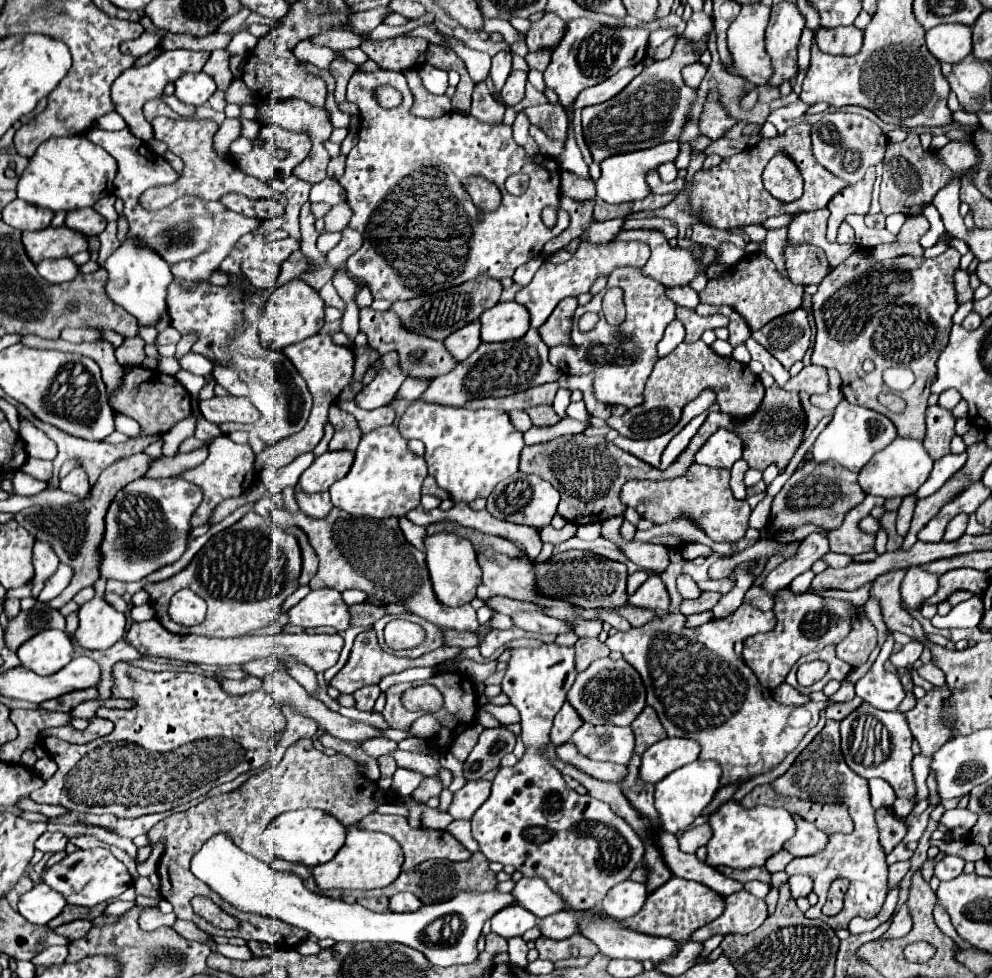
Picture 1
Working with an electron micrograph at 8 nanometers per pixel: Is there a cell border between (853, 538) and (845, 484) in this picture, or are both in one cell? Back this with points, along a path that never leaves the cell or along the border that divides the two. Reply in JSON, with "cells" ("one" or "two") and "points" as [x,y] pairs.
{"cells":"two","points":[[828,531],[840,528],[845,514],[851,508],[861,504],[866,495]]}

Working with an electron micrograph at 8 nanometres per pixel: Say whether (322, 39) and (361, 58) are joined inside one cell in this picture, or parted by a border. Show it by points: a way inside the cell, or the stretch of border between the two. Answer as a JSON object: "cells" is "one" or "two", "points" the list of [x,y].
{"cells":"two","points":[[337,54],[345,50],[361,47]]}

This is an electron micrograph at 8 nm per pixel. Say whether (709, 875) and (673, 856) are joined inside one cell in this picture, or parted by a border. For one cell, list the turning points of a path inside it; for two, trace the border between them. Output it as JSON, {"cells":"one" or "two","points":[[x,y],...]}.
{"cells":"one","points":[[690,864]]}

